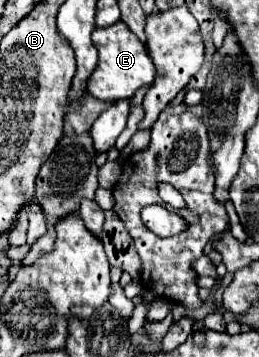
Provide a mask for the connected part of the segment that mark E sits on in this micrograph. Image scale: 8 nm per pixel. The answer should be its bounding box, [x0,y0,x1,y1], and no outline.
[88,21,158,101]

